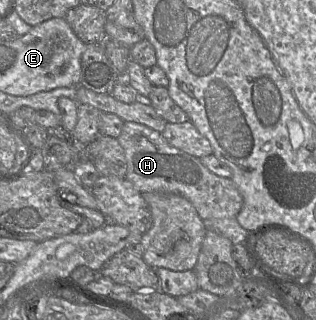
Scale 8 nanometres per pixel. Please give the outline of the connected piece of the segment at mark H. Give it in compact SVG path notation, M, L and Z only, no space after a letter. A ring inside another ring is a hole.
M126 121L117 139L125 153L127 164L125 178L141 193L155 192L181 195L193 204L202 220L233 218L240 212L243 197L231 178L220 177L212 173L201 163L200 158L173 147L160 132L143 124Z

